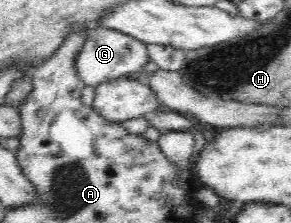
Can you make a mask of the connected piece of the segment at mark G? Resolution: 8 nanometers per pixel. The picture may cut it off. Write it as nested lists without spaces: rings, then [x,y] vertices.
[[[94,25],[86,31],[86,41],[76,57],[76,70],[86,85],[97,87],[103,81],[133,75],[136,71],[142,70],[148,61],[150,55],[146,43],[117,30]]]

